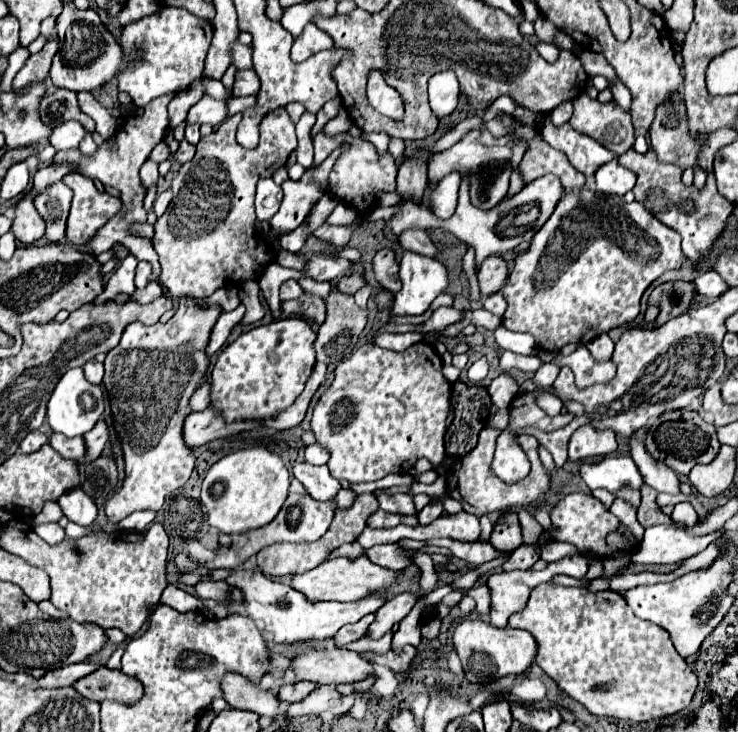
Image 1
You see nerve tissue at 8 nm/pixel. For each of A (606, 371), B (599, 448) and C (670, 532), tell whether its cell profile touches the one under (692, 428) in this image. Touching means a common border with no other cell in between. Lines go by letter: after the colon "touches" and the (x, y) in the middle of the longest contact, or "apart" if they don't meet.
A: apart
B: apart
C: apart

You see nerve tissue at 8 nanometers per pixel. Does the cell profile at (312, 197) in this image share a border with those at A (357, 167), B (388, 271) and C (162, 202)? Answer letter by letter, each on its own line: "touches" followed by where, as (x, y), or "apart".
A: touches (333, 165)
B: apart
C: apart

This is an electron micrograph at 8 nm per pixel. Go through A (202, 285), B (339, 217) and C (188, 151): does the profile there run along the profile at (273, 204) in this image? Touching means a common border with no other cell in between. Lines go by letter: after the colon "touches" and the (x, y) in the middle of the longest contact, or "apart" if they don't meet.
A: touches (254, 195)
B: apart
C: apart

